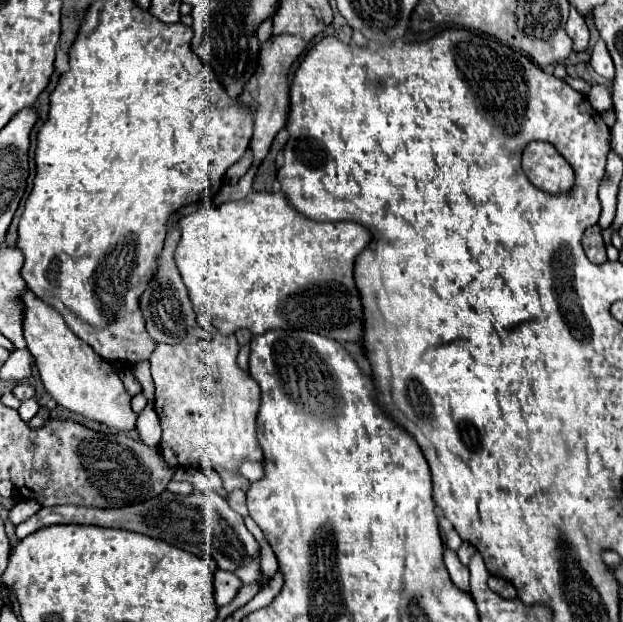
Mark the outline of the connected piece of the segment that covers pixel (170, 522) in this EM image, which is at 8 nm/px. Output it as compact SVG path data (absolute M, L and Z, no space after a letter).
M165 490L157 498L133 506L113 508L113 510L101 510L101 508L87 508L87 506L53 506L53 508L41 508L35 516L31 516L27 522L17 526L17 538L23 540L29 534L53 526L53 524L79 524L79 526L103 526L103 528L121 528L139 532L157 540L163 540L167 544L173 544L181 550L187 550L195 556L201 556L205 560L215 560L215 566L219 570L233 572L241 578L243 584L251 584L261 578L259 572L259 544L253 538L253 534L247 530L243 516L233 512L227 504L227 500L217 492L193 492L189 496L173 494Z

